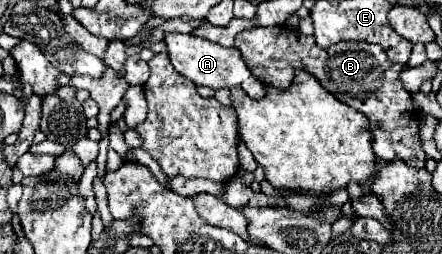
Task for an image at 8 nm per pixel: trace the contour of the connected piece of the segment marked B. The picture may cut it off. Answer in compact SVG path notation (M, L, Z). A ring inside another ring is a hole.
M254 27L240 31L234 47L242 53L254 75L264 83L274 85L276 89L288 89L298 69L314 75L320 85L338 101L362 111L368 117L372 149L376 157L386 163L398 157L410 167L424 167L426 153L422 151L418 121L412 119L418 117L418 113L412 105L410 93L402 87L402 83L398 83L398 71L402 71L406 65L390 63L382 47L370 45L366 41L342 41L334 47L320 49L316 47L312 35L304 35L288 27Z

